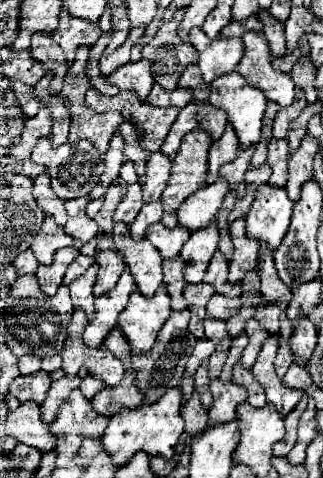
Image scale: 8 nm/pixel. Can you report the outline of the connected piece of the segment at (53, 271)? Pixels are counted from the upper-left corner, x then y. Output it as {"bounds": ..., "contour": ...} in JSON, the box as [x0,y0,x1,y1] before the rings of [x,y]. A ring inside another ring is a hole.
{"bounds":[35,247,79,297],"contour":[[[63,247],[63,249],[55,251],[55,259],[53,259],[51,265],[41,265],[41,267],[37,267],[35,277],[37,277],[37,281],[39,281],[41,291],[43,291],[47,297],[53,297],[53,295],[57,293],[57,287],[63,283],[67,265],[69,265],[71,259],[75,259],[77,255],[79,255],[77,249],[73,249],[73,247]]]}

